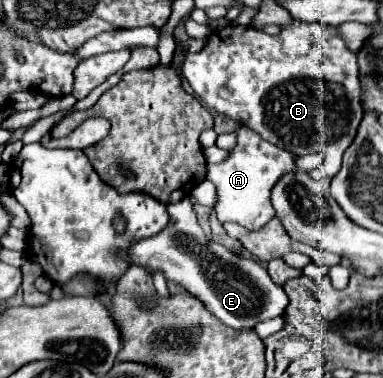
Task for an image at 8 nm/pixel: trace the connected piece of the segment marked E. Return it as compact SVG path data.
M188 198L168 204L170 222L156 236L134 242L124 258L130 266L146 268L150 274L162 272L166 282L178 284L188 294L202 300L202 304L212 312L222 324L236 330L250 330L258 322L282 316L288 306L288 296L282 286L274 284L268 270L254 258L236 254L222 244L206 238L198 224L194 206Z

